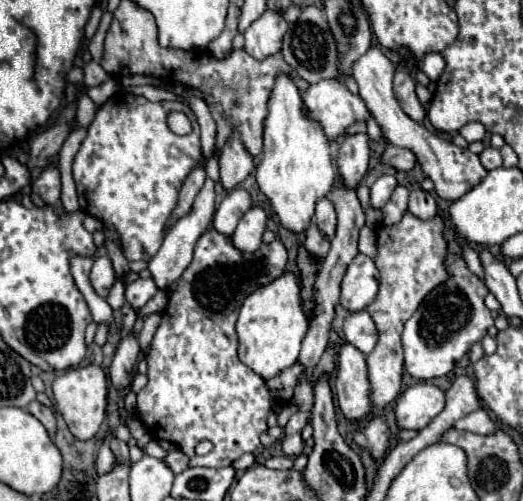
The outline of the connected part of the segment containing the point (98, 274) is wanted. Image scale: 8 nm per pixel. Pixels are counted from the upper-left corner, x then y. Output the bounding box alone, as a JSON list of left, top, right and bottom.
[89,257,115,297]

